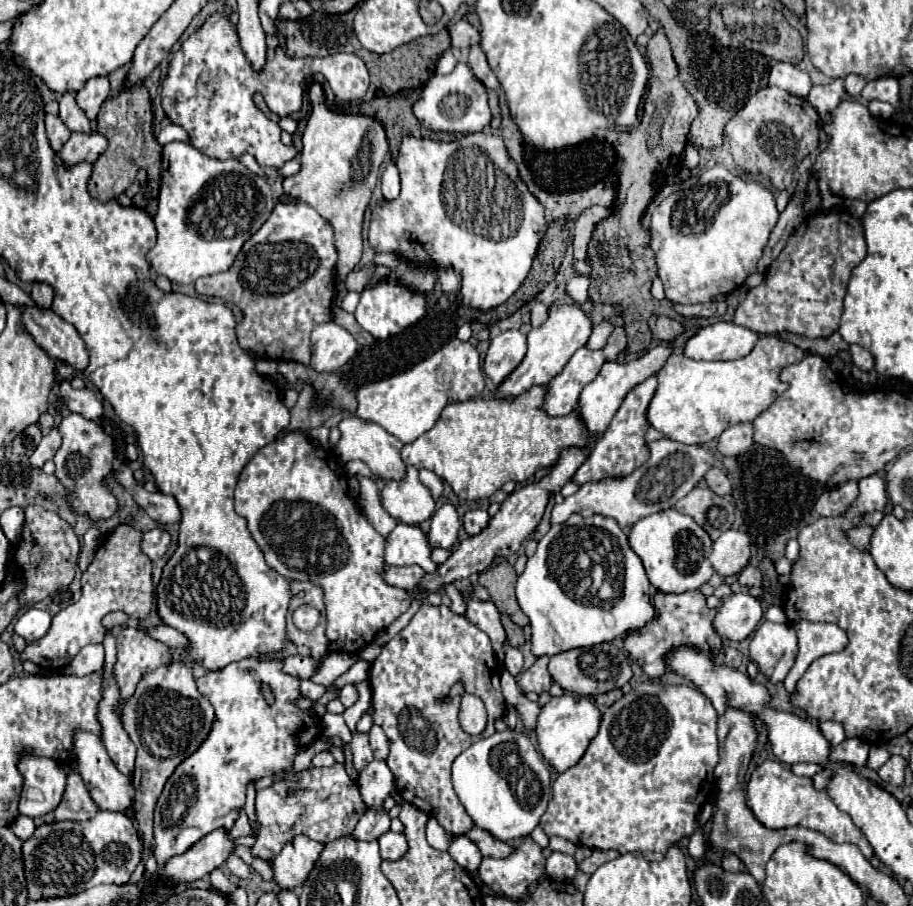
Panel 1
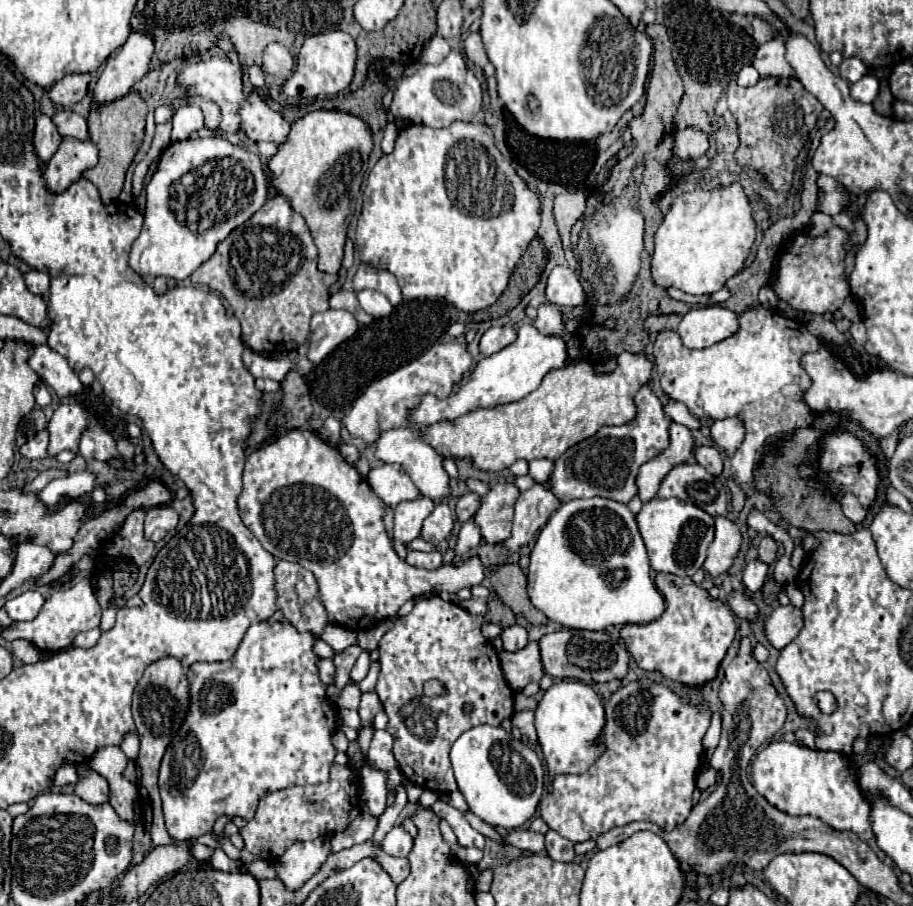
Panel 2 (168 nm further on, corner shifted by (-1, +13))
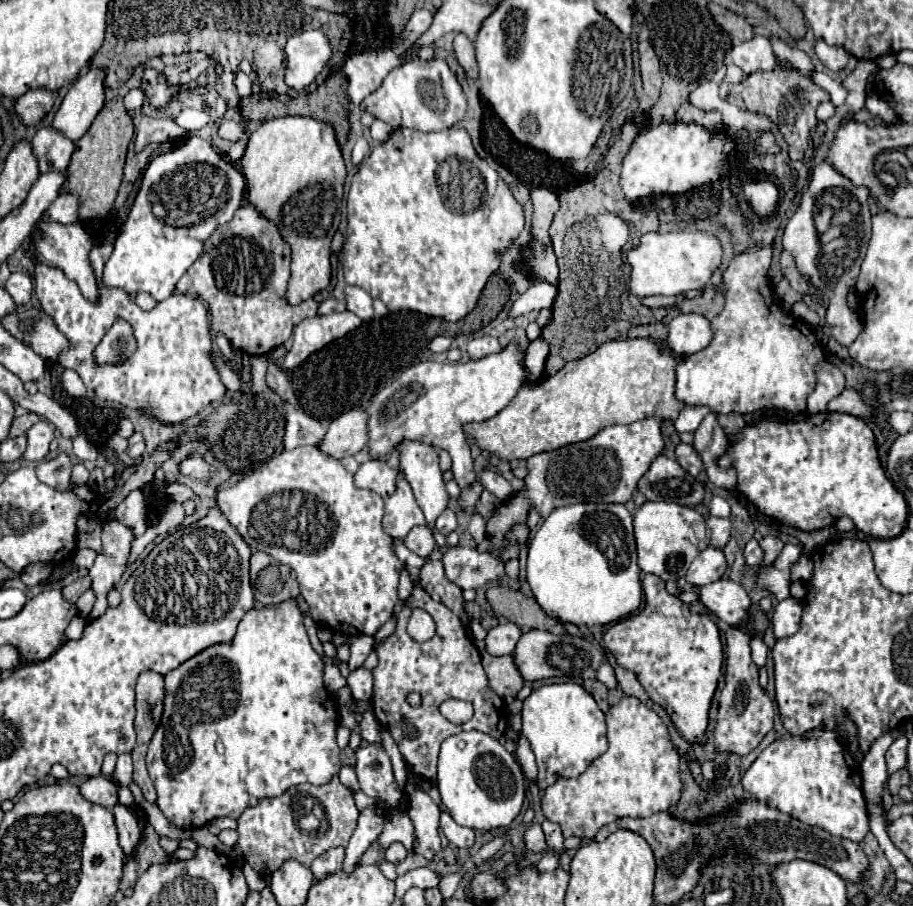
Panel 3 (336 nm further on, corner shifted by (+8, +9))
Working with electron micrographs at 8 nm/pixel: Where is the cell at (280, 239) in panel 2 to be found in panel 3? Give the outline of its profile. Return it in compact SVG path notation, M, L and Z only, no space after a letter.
M243 205L233 215L233 221L219 225L211 233L201 257L179 279L177 291L207 303L211 329L225 333L233 349L249 355L267 355L291 337L297 323L317 315L315 299L307 299L297 307L285 301L291 275L289 263L291 249L277 227L263 219L251 205Z

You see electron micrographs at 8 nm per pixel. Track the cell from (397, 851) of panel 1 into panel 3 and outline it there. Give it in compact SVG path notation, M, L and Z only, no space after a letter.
M393 843L393 845L389 845L389 849L385 851L385 859L391 861L393 865L401 863L405 857L407 857L407 849L403 847L403 843Z

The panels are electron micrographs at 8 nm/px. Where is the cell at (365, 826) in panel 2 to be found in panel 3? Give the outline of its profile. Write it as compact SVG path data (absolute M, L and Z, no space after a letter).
M343 847L329 849L329 851L323 853L321 857L317 857L317 859L311 863L311 871L313 871L315 879L321 881L321 879L325 879L327 875L339 873L339 871L341 871L343 857L345 857L345 849L343 849Z

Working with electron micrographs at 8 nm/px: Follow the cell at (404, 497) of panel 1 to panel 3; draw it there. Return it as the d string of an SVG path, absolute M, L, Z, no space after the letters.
M369 459L361 463L355 473L357 487L371 489L379 493L383 499L395 491L395 479L397 479L397 471L391 469L385 461L377 461L377 459Z

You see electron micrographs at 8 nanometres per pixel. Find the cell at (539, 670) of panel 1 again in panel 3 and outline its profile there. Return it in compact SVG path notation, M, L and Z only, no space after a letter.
M481 653L481 663L483 663L483 669L487 673L487 681L489 681L489 687L505 701L505 703L511 703L519 689L523 687L523 679L513 663L513 657L511 655L505 655L505 657L493 657L489 653Z

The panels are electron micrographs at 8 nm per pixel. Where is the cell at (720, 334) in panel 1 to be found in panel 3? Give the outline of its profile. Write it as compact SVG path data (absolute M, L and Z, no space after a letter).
M681 313L669 323L667 345L681 357L693 355L711 343L711 325L703 315Z

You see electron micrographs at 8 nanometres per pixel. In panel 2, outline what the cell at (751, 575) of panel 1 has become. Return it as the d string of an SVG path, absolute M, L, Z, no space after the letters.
M764 537L764 539L758 543L756 551L758 551L758 559L760 559L762 563L770 565L770 563L774 563L774 561L776 561L778 545L776 545L776 541L774 541L772 537Z

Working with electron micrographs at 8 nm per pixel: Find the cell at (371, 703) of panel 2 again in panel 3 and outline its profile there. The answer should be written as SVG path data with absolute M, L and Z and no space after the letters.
M365 667L351 671L347 677L347 685L351 687L355 699L371 699L373 695L373 677L371 671Z

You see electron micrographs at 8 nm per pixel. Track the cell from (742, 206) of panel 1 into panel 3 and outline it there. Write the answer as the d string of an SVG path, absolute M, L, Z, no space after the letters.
M669 231L645 233L639 245L625 251L631 265L629 291L637 297L647 295L681 295L689 289L703 289L713 271L721 263L721 243L717 237L699 231Z

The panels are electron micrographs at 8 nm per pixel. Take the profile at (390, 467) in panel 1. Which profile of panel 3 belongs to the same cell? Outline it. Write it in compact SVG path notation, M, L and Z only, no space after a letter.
M403 441L397 451L401 453L399 469L405 473L413 495L425 513L427 525L431 527L449 503L441 469L437 465L439 455L433 447L419 441Z

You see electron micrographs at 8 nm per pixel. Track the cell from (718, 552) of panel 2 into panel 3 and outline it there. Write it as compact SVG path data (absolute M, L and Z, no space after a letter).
M707 547L691 563L685 579L693 587L703 587L707 583L713 583L713 581L721 579L723 573L725 573L725 569L727 569L727 561L723 557L723 551L715 549L715 547Z

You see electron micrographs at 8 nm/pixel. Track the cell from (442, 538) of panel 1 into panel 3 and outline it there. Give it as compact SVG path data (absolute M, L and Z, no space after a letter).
M421 525L421 527L413 527L403 539L403 543L409 551L417 553L419 557L429 557L429 553L435 547L435 537L427 525Z

